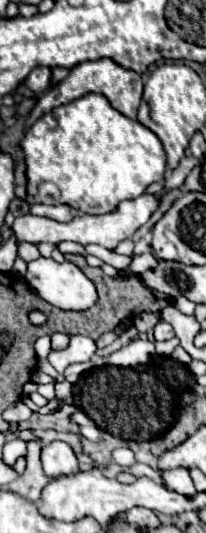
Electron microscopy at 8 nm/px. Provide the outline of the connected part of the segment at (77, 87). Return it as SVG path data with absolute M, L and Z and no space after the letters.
M97 59L97 61L87 61L87 63L79 63L77 67L73 67L69 71L69 75L57 83L51 91L47 91L43 97L39 97L35 109L33 109L23 125L23 131L29 131L31 127L41 115L45 115L47 111L65 105L69 101L75 101L87 93L101 93L105 95L111 105L121 111L123 115L127 115L129 119L137 119L137 109L141 105L141 95L143 95L143 79L139 73L135 73L133 69L125 69L123 65L115 63L113 59Z

